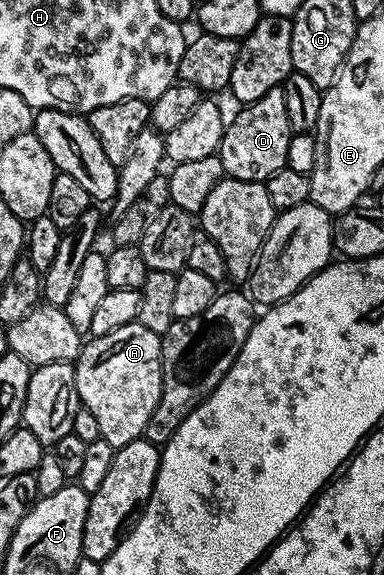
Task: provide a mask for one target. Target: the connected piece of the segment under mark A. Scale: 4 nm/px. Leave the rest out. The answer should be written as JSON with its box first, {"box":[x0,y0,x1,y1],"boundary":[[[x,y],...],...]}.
{"box":[73,322,163,448],"boundary":[[[138,322],[120,326],[117,330],[109,330],[109,334],[91,336],[73,363],[79,403],[97,418],[101,429],[99,439],[109,442],[109,446],[114,448],[140,439],[146,433],[149,418],[153,418],[153,410],[157,410],[157,402],[163,393],[163,342],[160,333],[145,330],[145,326]]]}

